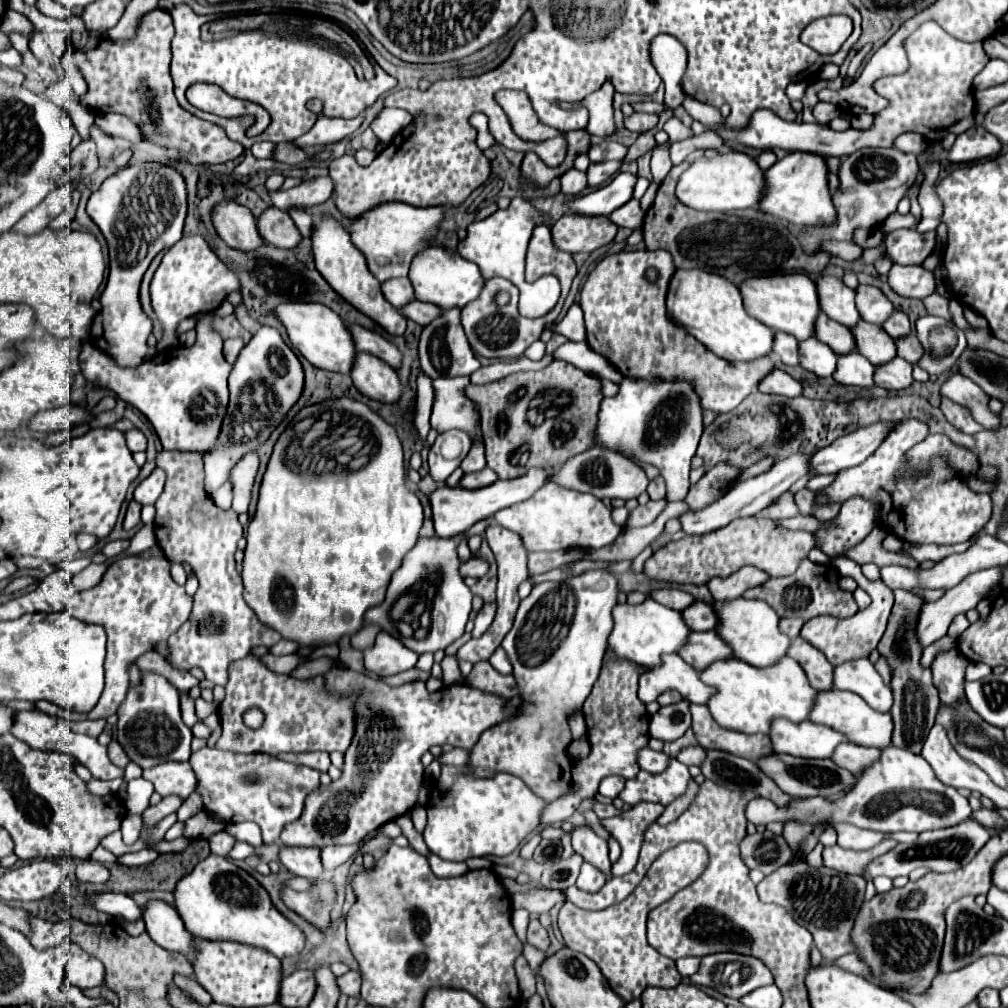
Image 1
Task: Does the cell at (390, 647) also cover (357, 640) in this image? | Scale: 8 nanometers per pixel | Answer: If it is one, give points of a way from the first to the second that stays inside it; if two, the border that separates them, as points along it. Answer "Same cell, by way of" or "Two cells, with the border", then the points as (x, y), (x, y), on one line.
Two cells, with the border (363, 651), (367, 650), (368, 648), (371, 648), (375, 644), (377, 635), (382, 630)

